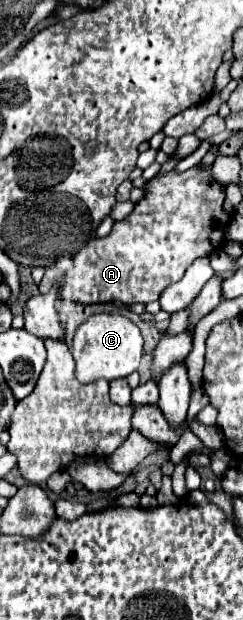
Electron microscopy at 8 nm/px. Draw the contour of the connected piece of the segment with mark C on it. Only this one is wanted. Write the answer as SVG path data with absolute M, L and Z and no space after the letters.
M96 314L90 316L78 330L72 342L72 354L76 360L76 378L82 384L92 384L100 378L116 380L126 378L138 370L142 358L140 330L120 314Z

